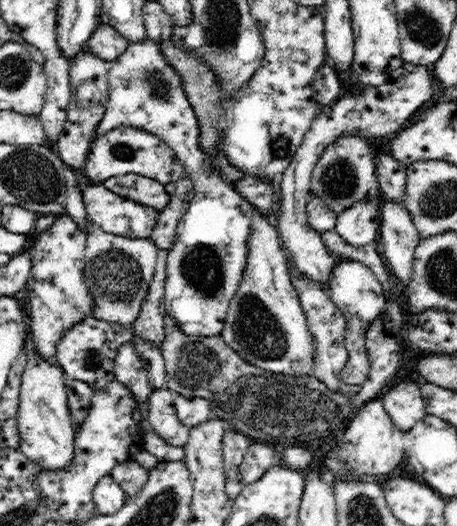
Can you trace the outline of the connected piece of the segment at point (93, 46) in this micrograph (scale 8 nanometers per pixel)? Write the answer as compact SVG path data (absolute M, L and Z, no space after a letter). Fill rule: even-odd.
M102 21L89 38L86 50L104 61L111 62L125 53L129 45L128 40L120 35L115 27Z

